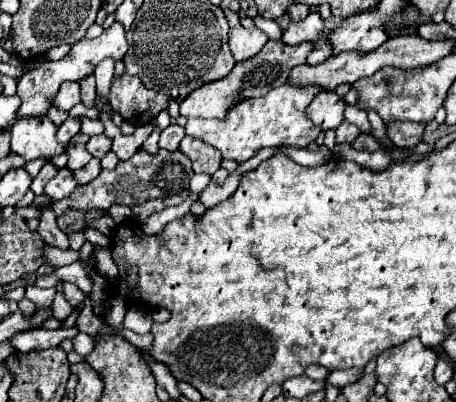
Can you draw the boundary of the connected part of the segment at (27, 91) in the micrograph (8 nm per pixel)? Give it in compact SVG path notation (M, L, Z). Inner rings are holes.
M112 24L112 28L104 30L102 36L94 38L94 40L80 40L72 46L72 50L58 62L46 62L34 70L28 70L20 80L18 80L18 96L22 98L22 106L18 110L18 118L26 118L26 116L44 116L50 108L50 100L56 94L56 90L60 88L62 82L68 80L82 80L84 76L92 74L96 64L104 58L112 58L112 60L120 60L124 58L128 50L126 44L126 34L124 28L120 28L120 24Z

